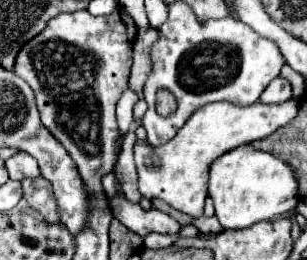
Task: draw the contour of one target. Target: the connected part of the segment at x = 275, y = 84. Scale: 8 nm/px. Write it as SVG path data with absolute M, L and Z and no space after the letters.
M275 77L259 97L259 101L267 103L267 105L275 105L275 103L287 101L287 99L291 99L291 85L289 85L289 81L285 81L281 77Z

